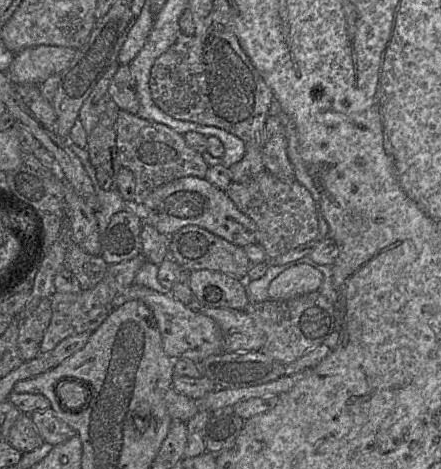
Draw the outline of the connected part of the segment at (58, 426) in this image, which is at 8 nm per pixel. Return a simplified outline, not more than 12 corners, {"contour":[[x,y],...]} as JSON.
{"contour":[[52,408],[30,416],[43,441],[52,446],[76,435]]}

